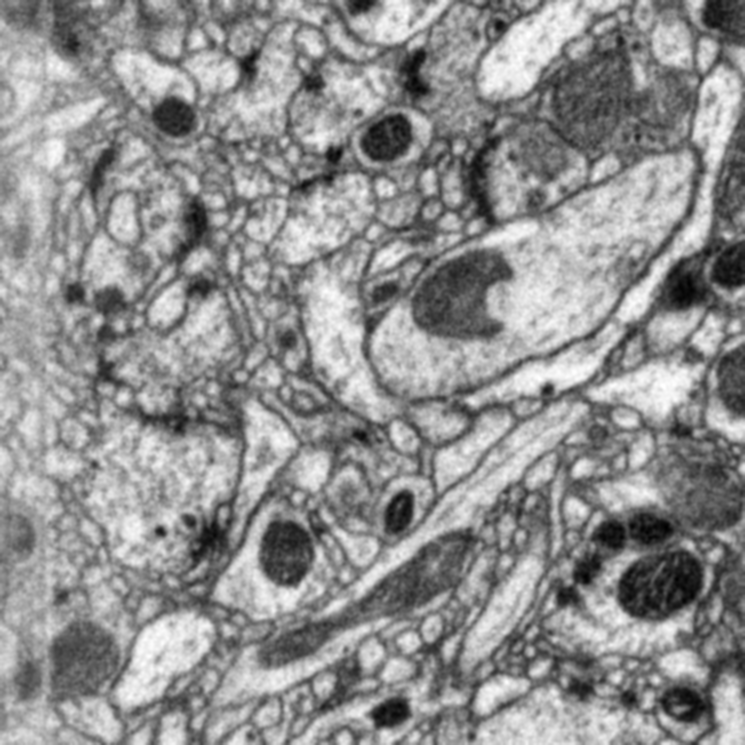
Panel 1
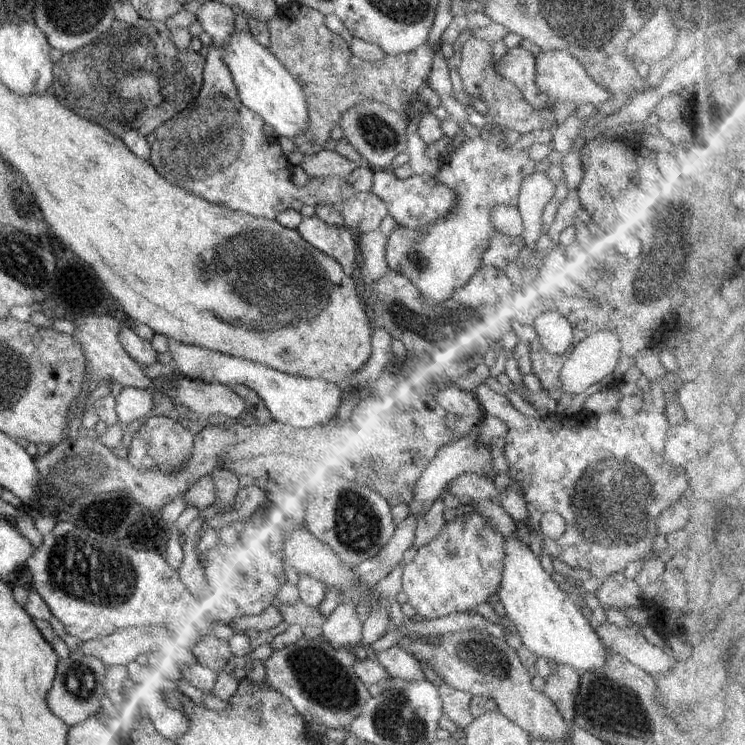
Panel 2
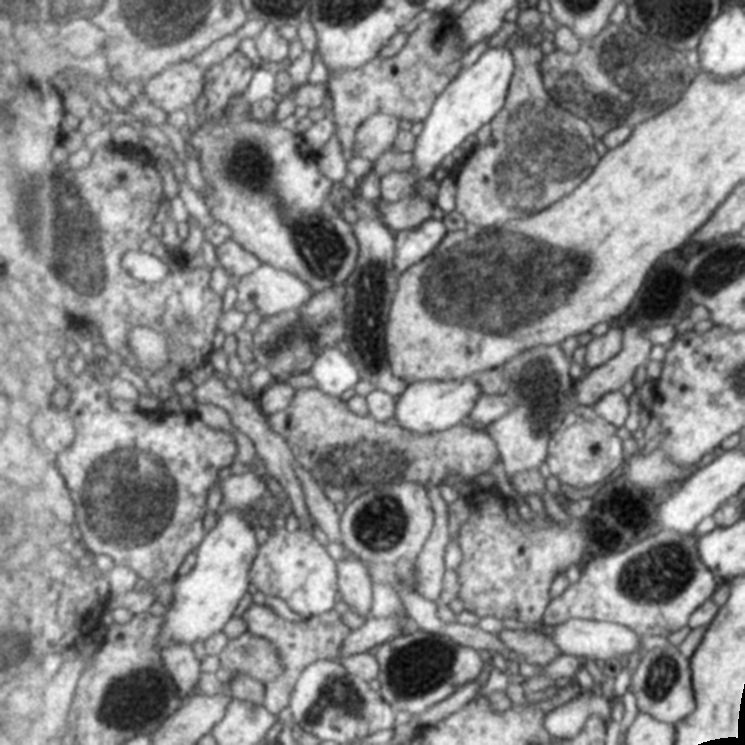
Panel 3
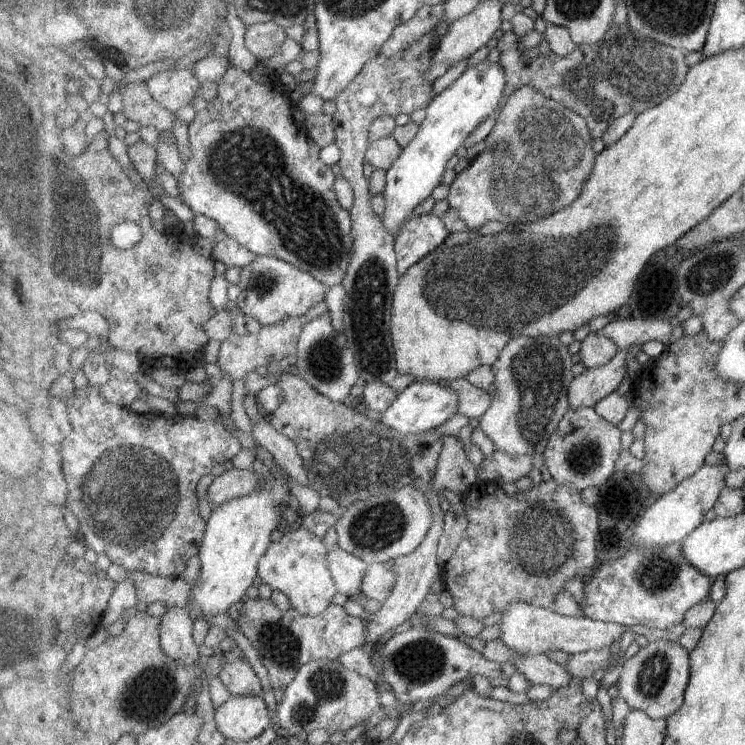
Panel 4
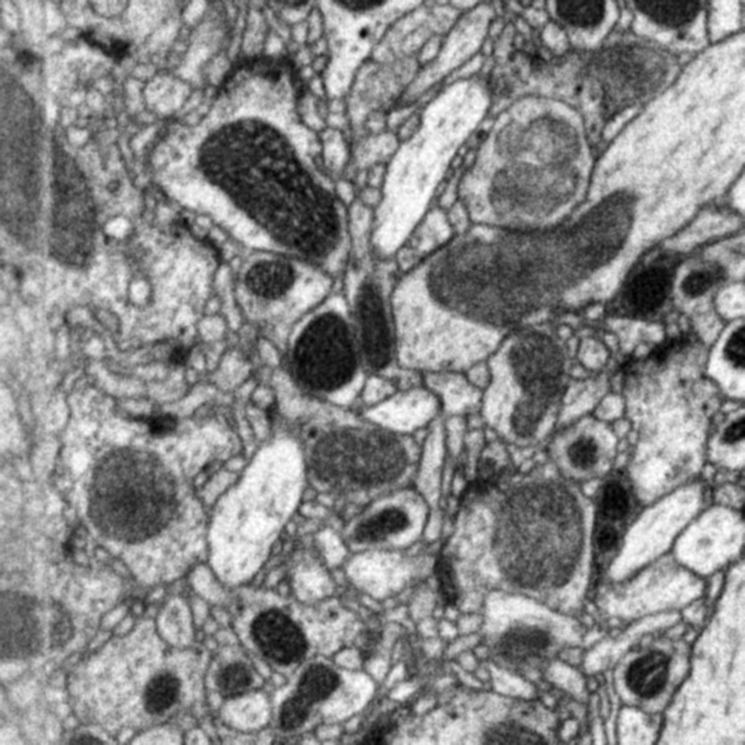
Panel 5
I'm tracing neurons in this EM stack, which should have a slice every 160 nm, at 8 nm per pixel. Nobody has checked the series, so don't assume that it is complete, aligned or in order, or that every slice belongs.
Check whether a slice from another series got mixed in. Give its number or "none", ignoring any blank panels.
none

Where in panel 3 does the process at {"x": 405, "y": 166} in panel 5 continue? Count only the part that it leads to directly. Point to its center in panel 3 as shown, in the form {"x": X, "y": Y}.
{"x": 481, "y": 92}

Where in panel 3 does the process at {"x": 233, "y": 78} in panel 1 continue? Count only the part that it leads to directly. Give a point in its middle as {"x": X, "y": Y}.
{"x": 180, "y": 86}

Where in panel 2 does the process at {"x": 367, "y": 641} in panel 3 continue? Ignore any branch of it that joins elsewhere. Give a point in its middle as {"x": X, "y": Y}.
{"x": 400, "y": 667}

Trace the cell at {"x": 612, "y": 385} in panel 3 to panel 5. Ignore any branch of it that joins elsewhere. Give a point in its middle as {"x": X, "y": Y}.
{"x": 581, "y": 398}

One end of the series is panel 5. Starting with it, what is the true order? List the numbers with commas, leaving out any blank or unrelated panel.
5, 4, 3, 2, 1

